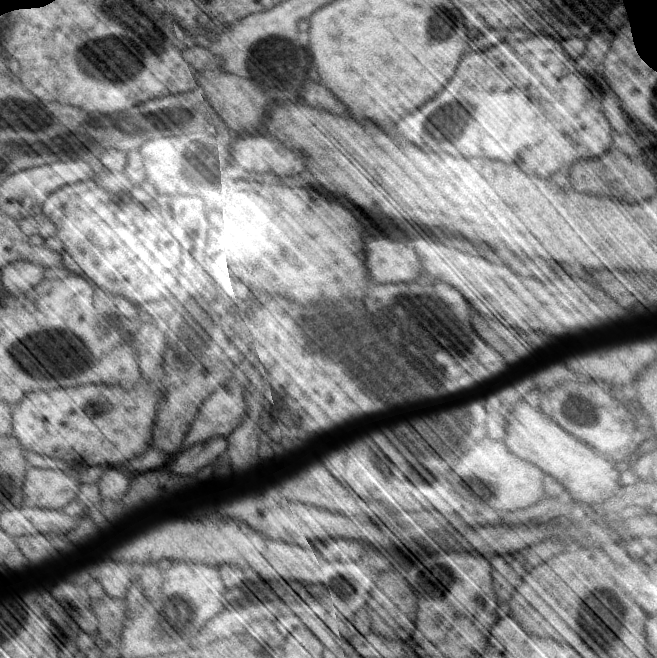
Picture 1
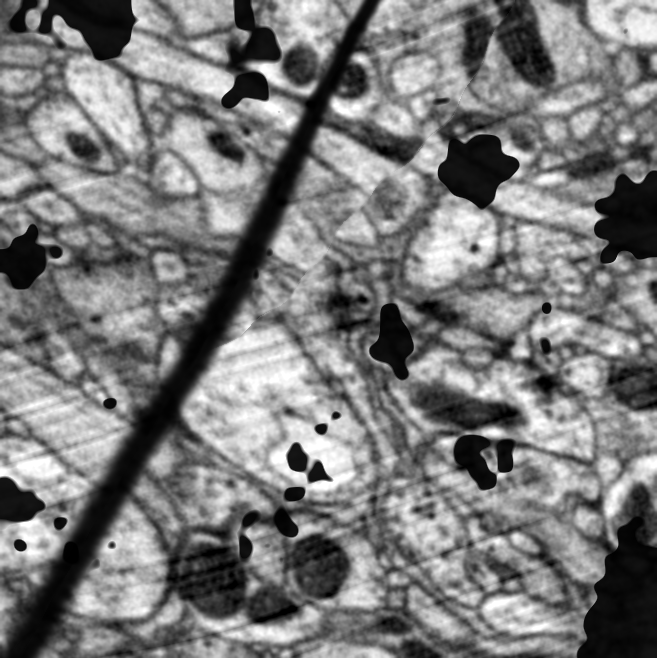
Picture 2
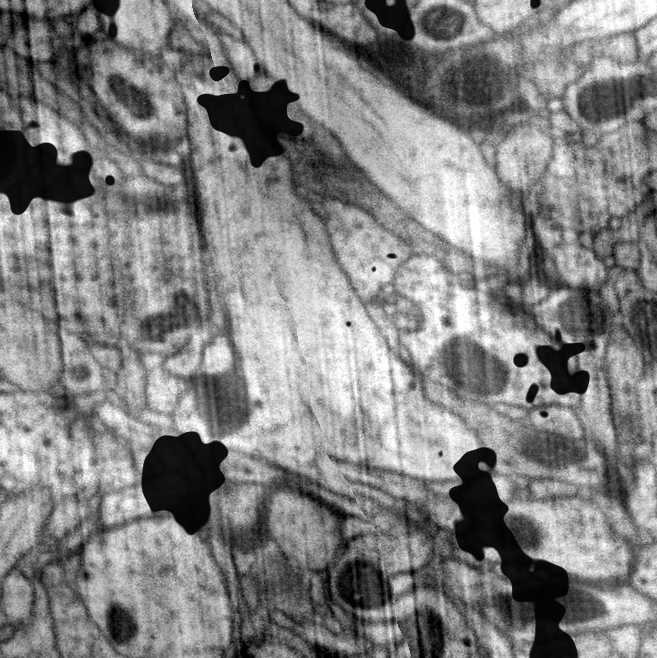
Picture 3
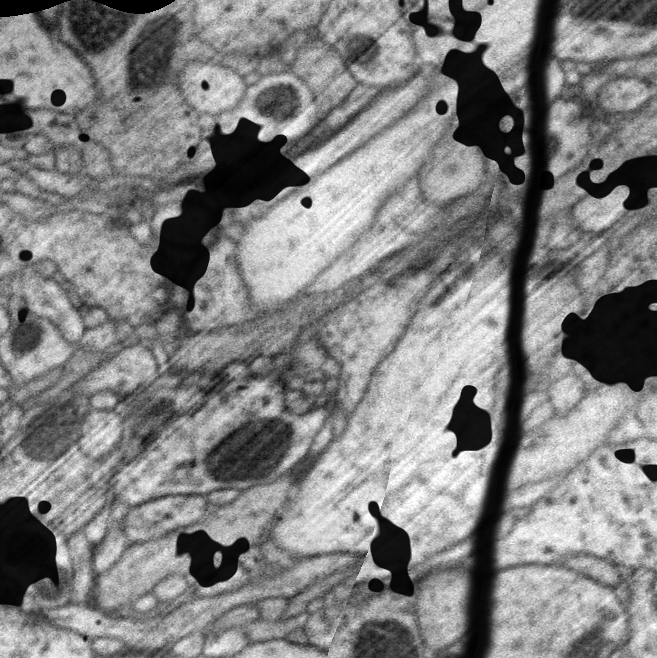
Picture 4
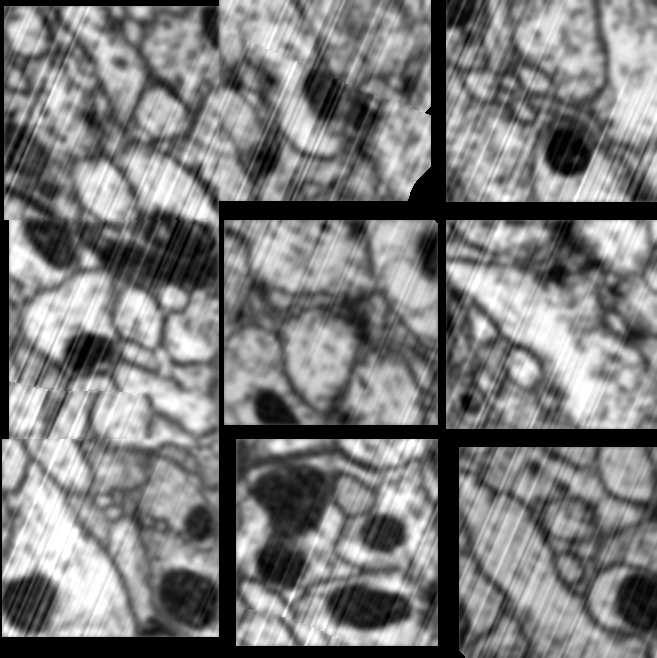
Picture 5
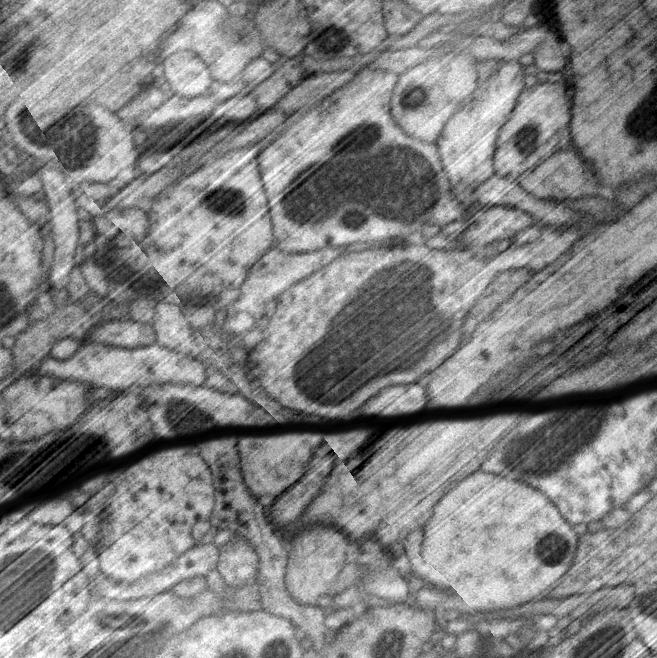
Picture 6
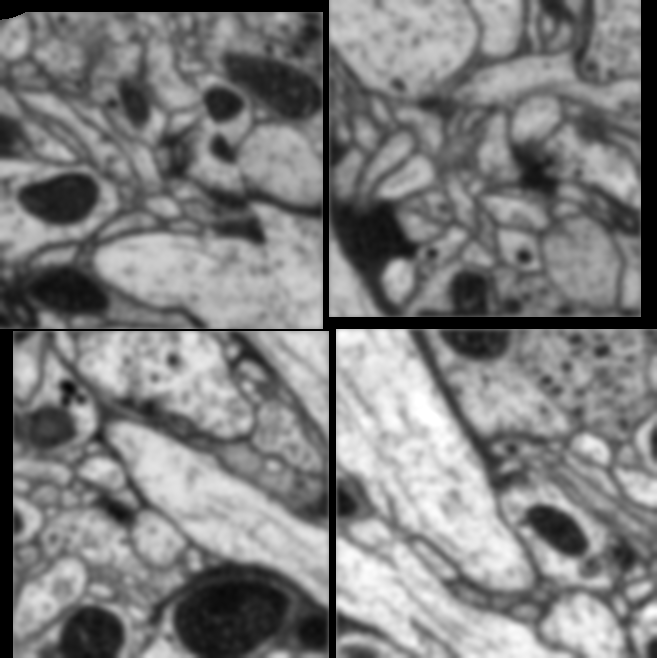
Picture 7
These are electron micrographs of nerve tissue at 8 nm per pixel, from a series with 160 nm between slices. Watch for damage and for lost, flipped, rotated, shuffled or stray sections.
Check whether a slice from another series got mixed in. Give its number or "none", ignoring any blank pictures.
5

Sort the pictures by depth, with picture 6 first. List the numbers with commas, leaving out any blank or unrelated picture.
6, 1, 2, 4, 3, 7

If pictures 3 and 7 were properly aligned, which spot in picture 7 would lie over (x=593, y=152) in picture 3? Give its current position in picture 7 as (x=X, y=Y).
(x=86, y=575)

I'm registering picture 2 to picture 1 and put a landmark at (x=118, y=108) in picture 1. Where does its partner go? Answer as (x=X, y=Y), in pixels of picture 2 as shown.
(x=375, y=654)

